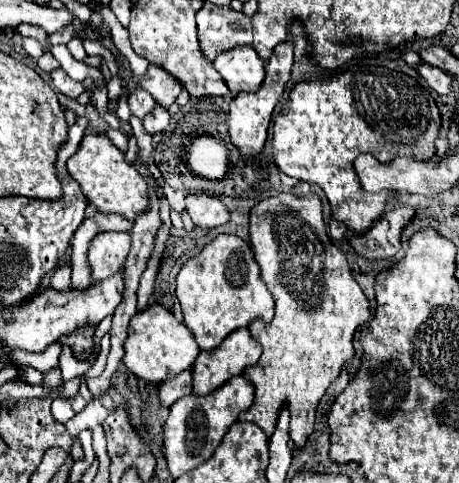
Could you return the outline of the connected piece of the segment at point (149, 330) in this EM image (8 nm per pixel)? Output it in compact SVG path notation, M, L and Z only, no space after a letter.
M152 303L146 309L138 311L130 319L130 329L124 345L124 365L140 379L148 383L162 383L166 379L172 379L184 369L190 369L200 353L198 343L194 341L192 333L186 329L184 323L176 321L170 309L162 307L160 303Z

